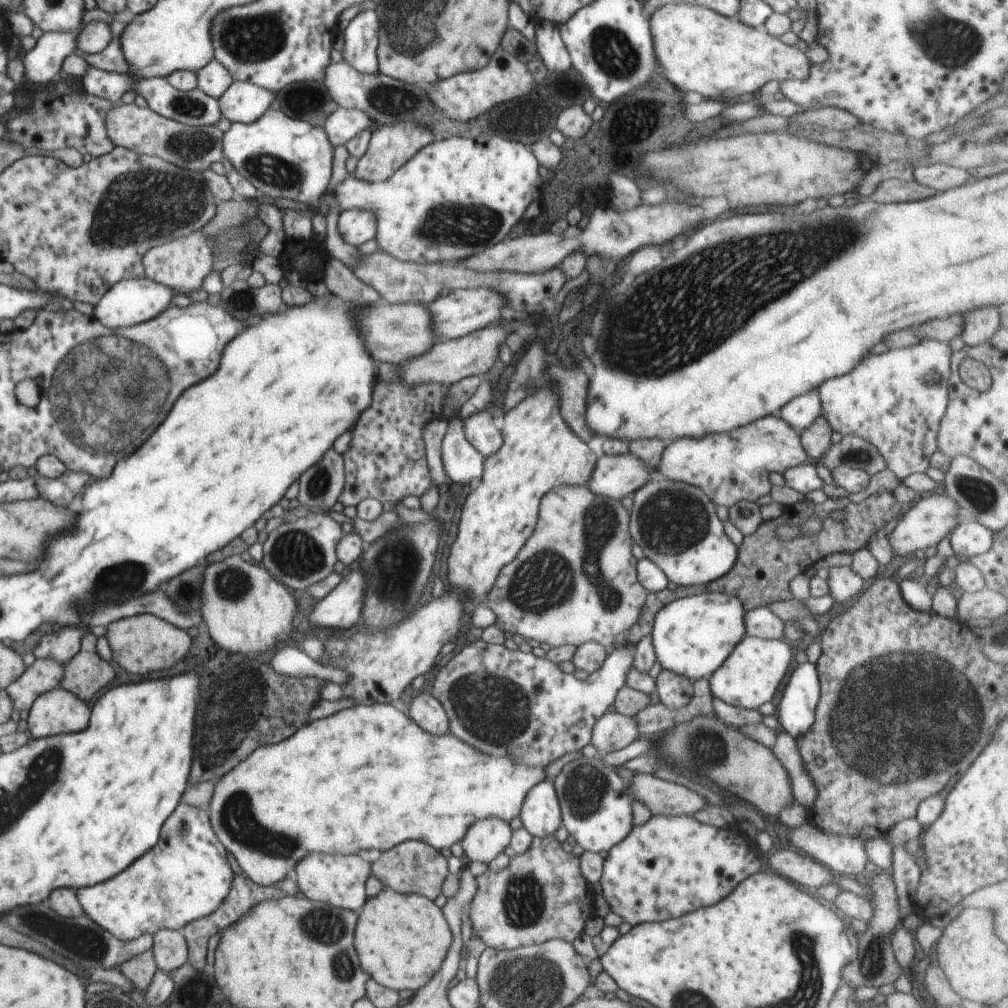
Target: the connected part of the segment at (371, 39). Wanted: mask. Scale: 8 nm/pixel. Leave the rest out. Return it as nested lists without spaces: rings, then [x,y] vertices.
[[[375,10],[358,13],[343,32],[344,48],[341,54],[346,64],[364,75],[378,73],[379,31],[380,24]]]

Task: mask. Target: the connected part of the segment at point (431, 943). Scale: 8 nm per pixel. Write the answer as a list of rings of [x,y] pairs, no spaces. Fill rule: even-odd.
[[[383,887],[380,894],[367,899],[362,912],[356,917],[353,945],[362,970],[378,984],[398,992],[412,990],[416,993],[432,980],[434,973],[441,967],[451,940],[449,924],[441,908],[433,900],[418,893],[404,894],[390,887]]]

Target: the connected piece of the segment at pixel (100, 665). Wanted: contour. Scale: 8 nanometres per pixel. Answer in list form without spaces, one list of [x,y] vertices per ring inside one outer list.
[[[90,631],[81,640],[80,650],[65,665],[63,679],[59,688],[76,695],[81,701],[88,703],[102,688],[106,688],[114,680],[116,673],[110,662],[102,659],[96,651],[97,637]]]

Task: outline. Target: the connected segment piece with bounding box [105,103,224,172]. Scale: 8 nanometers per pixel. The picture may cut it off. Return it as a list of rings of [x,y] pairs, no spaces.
[[[135,103],[118,104],[108,111],[107,133],[116,147],[126,147],[141,155],[152,155],[172,162],[174,166],[202,172],[212,162],[223,160],[223,133],[216,125],[192,126],[167,119],[150,107],[138,107]]]

